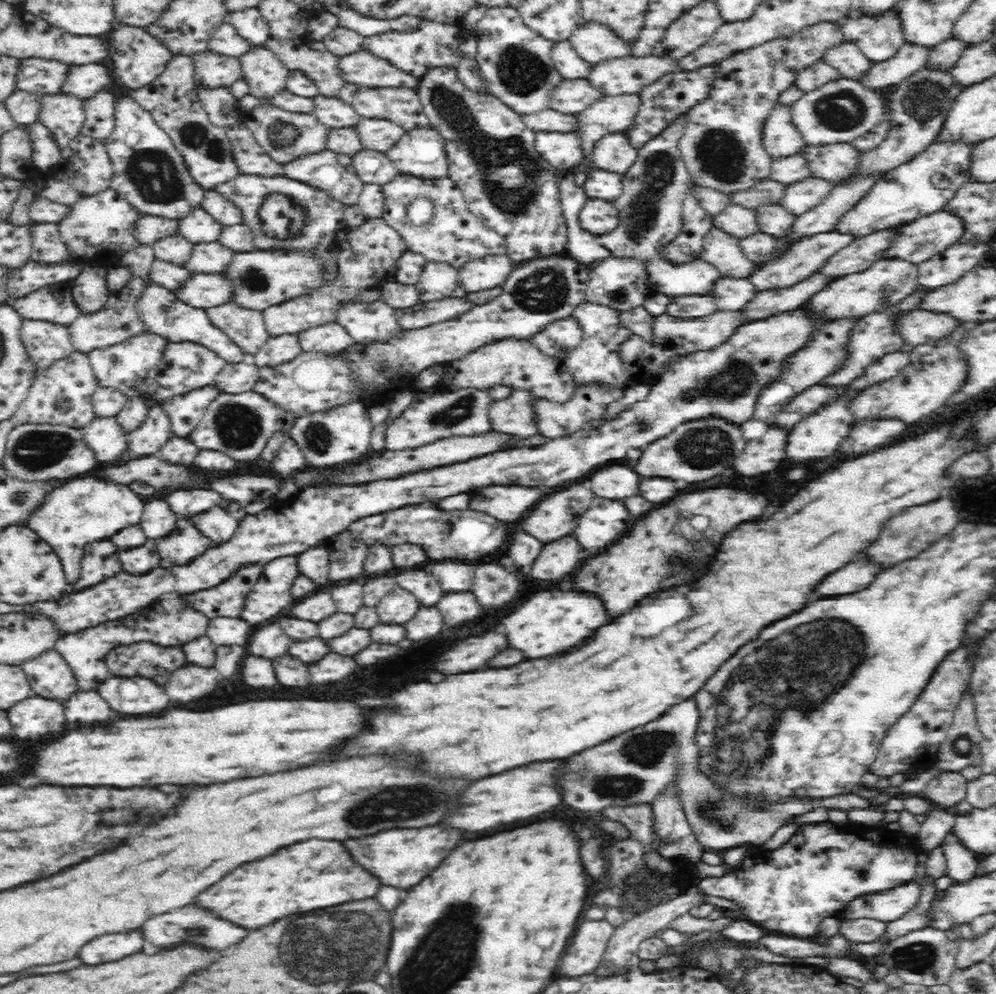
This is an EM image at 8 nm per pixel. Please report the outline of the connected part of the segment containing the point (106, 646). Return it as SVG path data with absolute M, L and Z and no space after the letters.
M184 595L166 596L166 600L158 600L158 604L146 606L135 612L136 614L132 613L130 616L109 620L75 633L66 633L57 642L56 651L72 666L80 684L80 690L94 690L104 678L108 678L109 673L105 671L102 664L104 664L106 654L110 653L114 646L142 642L142 640L154 642L160 646L182 646L204 635L208 628L208 620L210 620L208 615L194 609L192 604L188 604Z

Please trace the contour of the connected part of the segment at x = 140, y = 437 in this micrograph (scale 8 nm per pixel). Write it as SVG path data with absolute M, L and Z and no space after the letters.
M160 403L154 404L142 426L130 431L129 452L123 462L156 455L172 436L172 421L168 411Z

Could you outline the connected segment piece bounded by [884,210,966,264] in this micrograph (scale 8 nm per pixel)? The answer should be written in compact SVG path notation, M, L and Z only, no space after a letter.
M940 210L906 223L900 228L900 231L900 237L890 250L884 252L884 258L898 257L920 264L935 254L946 250L950 245L959 243L960 238L966 234L966 223L954 211Z

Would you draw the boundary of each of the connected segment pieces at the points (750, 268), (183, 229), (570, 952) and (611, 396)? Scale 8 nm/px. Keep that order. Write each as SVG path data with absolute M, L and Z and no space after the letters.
M713 226L702 240L699 257L714 265L724 277L748 279L758 266L746 258L740 246L734 236Z
M203 209L194 210L180 221L179 235L196 245L219 241L223 224Z
M605 919L582 922L560 958L560 974L582 976L604 964L604 954L615 926Z
M598 385L577 386L577 393L574 398L566 404L558 404L550 402L546 399L539 399L534 402L534 409L536 409L536 423L540 427L540 434L548 439L568 438L574 432L586 430L592 427L594 422L604 420L608 406L617 400L624 398L624 390L618 389L603 389Z

